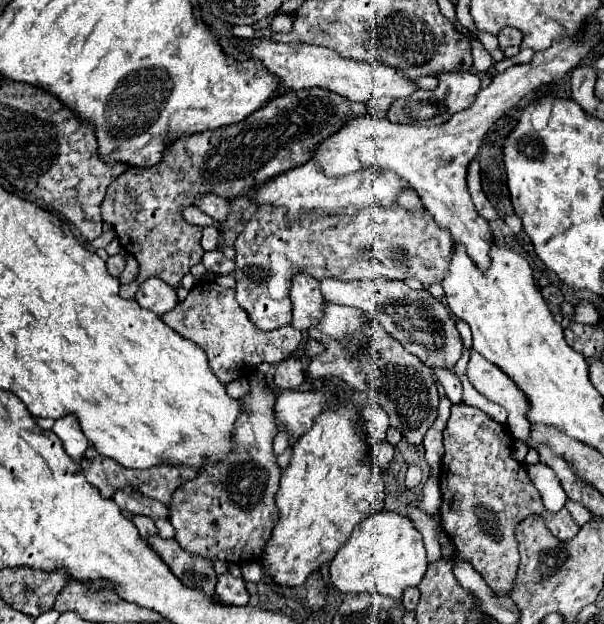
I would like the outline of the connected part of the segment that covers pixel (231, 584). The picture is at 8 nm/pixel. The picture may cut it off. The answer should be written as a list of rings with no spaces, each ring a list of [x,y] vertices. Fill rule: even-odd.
[[[229,572],[217,576],[215,594],[217,594],[225,604],[233,604],[233,606],[245,606],[245,604],[249,602],[249,594],[247,594],[247,590],[245,590],[243,578],[235,578],[235,576],[229,574]]]

